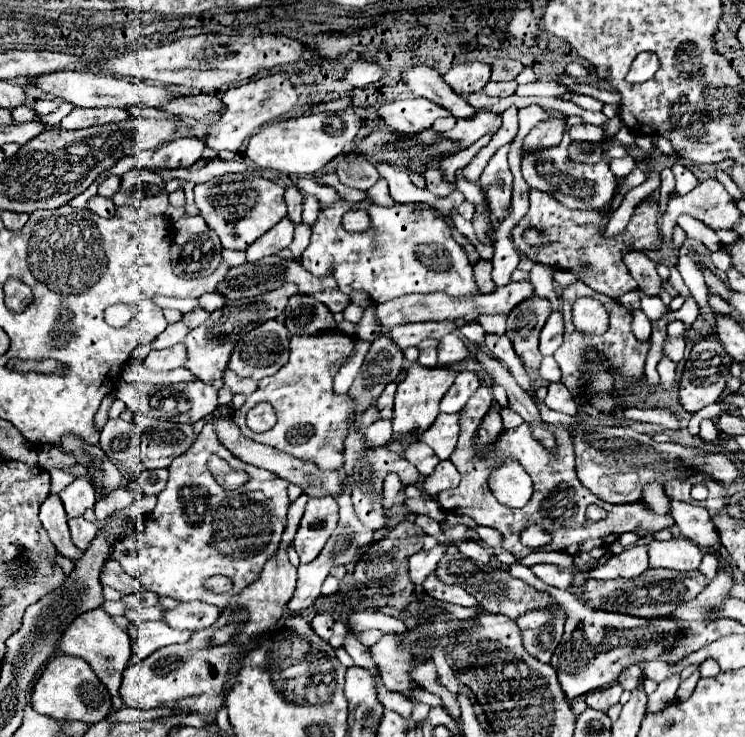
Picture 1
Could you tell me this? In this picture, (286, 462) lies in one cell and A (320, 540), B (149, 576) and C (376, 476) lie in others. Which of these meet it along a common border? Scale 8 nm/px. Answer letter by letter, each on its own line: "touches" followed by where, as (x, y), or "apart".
A: touches (322, 495)
B: touches (244, 460)
C: touches (344, 474)

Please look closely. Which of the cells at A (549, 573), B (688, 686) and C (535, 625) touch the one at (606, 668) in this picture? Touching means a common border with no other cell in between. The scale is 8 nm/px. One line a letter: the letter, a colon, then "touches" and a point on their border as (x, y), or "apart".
A: touches (547, 583)
B: apart
C: touches (563, 628)

